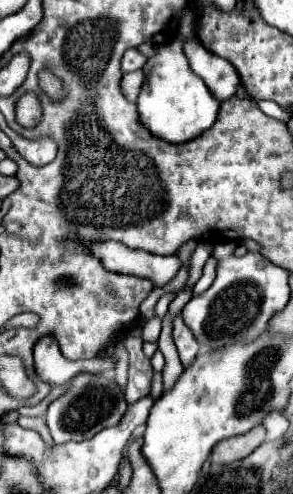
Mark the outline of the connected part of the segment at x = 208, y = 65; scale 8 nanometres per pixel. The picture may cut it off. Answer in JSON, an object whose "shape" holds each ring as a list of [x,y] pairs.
{"shape":[[[188,39],[184,43],[184,53],[190,61],[190,67],[196,71],[196,75],[204,79],[204,83],[218,97],[218,101],[230,99],[236,93],[240,77],[230,61],[206,51],[194,39]]]}

